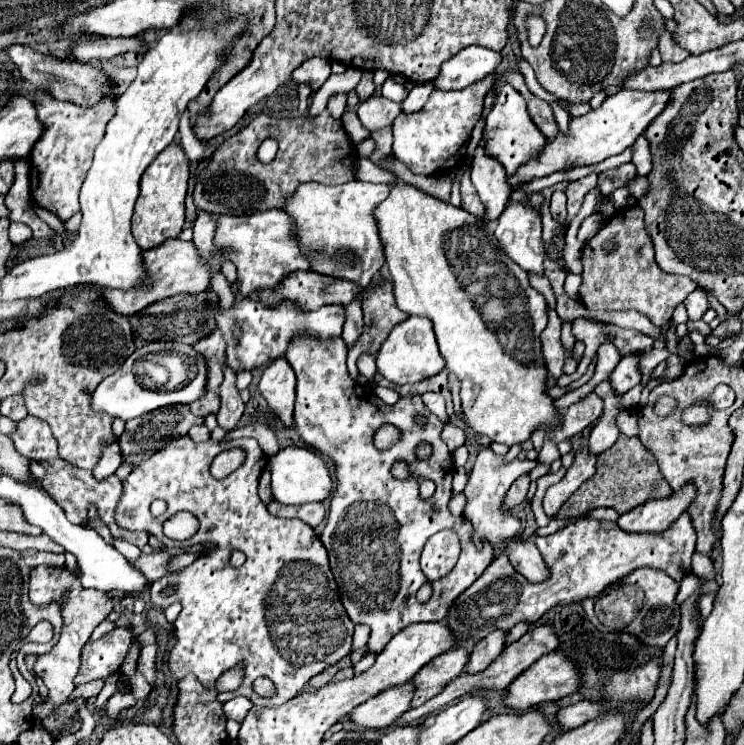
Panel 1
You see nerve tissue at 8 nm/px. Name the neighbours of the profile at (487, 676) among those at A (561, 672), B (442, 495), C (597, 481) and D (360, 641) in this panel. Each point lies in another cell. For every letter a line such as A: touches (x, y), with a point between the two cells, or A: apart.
A: touches (531, 665)
B: apart
C: apart
D: apart

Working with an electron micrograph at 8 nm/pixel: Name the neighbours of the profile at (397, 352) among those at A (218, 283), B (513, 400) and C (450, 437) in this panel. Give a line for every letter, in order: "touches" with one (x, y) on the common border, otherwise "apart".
A: apart
B: touches (434, 336)
C: apart

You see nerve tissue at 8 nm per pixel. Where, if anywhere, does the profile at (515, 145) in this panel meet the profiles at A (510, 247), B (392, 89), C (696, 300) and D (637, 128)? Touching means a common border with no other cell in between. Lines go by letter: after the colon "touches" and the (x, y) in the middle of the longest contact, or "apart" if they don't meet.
A: apart
B: apart
C: apart
D: touches (530, 160)

